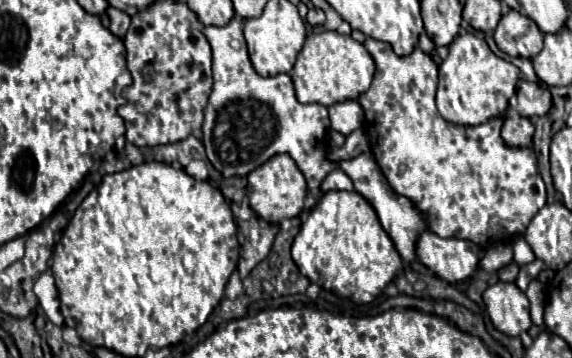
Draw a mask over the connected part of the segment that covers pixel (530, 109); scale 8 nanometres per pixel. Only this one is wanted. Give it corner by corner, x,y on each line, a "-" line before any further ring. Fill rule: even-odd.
520,80
516,94
518,94
518,114
524,118
544,116
552,108
552,96
548,88
542,84

